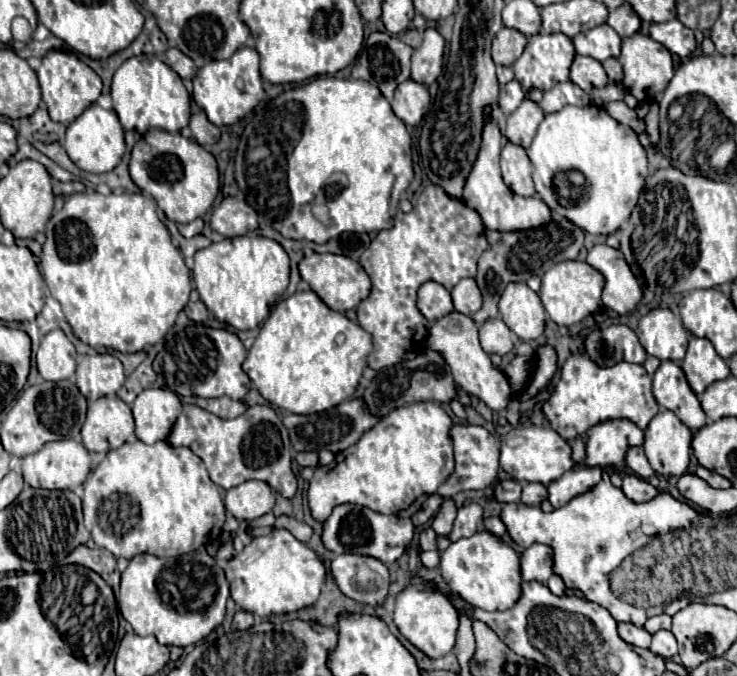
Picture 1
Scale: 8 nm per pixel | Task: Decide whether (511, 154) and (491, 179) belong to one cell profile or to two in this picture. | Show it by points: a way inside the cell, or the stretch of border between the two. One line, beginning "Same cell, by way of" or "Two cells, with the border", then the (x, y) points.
Two cells, with the border (503, 143), (499, 164), (504, 183), (516, 195), (521, 195), (522, 197), (537, 196)

